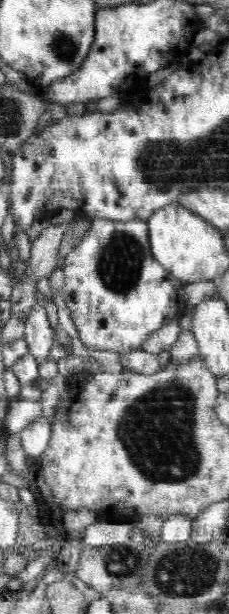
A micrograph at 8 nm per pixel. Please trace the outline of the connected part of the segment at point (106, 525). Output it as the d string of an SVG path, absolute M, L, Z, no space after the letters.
M98 520L98 522L88 526L84 531L83 543L90 548L126 543L131 539L134 533L134 526L136 527L134 520Z

